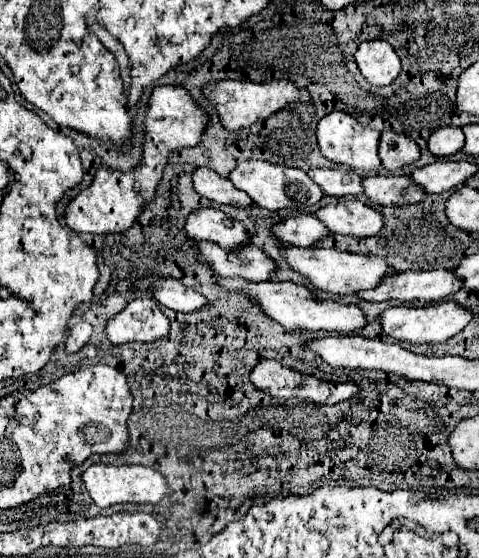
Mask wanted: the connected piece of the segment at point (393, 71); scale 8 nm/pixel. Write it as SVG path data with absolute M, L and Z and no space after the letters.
M386 40L362 42L358 46L354 58L356 58L356 64L358 64L362 76L372 86L392 84L402 70L398 54L394 52L394 48Z

